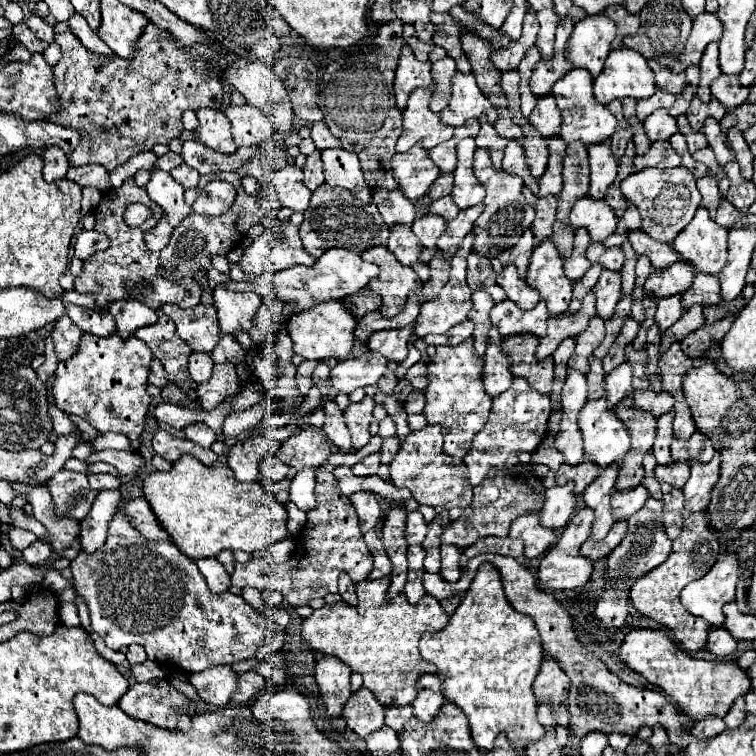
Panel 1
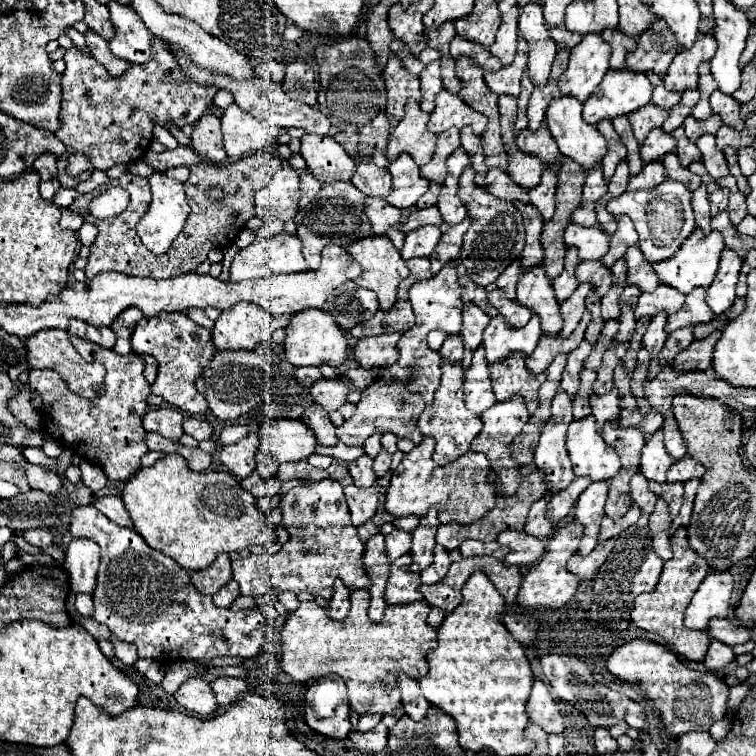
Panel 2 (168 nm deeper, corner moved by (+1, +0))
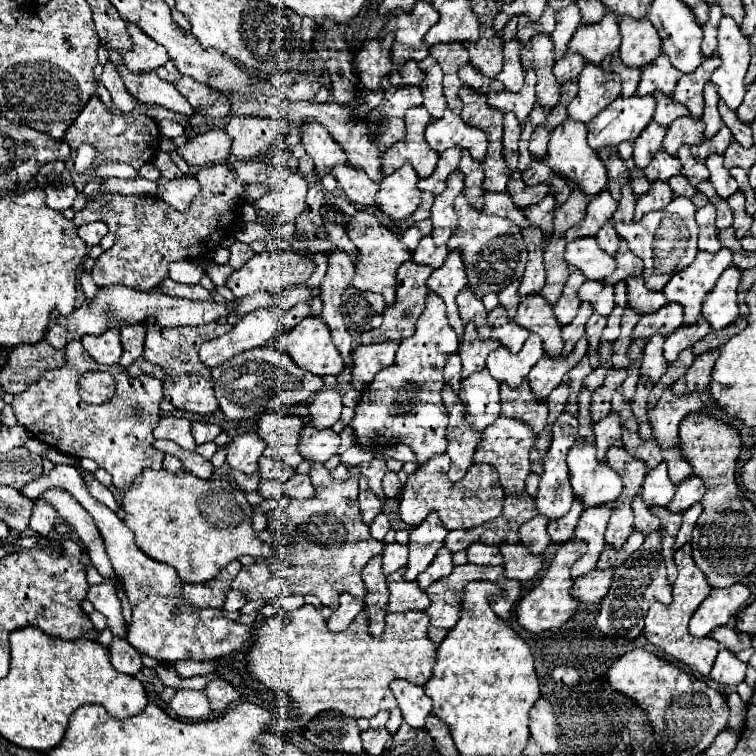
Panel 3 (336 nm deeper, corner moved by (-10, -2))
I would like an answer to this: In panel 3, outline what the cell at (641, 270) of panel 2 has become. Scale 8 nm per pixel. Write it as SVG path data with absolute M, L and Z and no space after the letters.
M627 278L627 304L639 314L651 314L667 304L665 296L661 292L651 292L643 286L643 278Z

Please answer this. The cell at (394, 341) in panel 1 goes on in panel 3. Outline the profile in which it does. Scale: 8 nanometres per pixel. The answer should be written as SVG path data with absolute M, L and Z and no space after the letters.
M383 342L383 344L369 344L359 346L353 350L353 378L351 384L355 390L365 390L375 374L395 362L399 342Z

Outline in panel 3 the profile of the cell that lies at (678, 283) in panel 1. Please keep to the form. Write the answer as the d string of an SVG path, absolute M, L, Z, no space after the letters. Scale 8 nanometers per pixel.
M667 304L653 314L641 316L639 324L633 328L631 340L649 340L655 334L669 336L683 324L683 308L679 304Z

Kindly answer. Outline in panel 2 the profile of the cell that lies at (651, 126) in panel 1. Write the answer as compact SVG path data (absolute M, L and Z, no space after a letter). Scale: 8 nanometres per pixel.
M660 126L652 128L650 134L646 136L646 140L640 146L640 156L644 162L654 162L654 160L662 160L664 154L676 150L676 140L672 134L666 134Z

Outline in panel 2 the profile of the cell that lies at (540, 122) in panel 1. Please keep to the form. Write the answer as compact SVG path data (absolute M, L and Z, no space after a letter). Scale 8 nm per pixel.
M544 124L536 130L536 132L528 132L526 128L518 132L518 138L516 138L518 146L522 152L528 152L528 154L536 154L540 156L546 164L548 162L556 162L560 160L560 152L556 148L556 142L552 140L552 134L544 128Z

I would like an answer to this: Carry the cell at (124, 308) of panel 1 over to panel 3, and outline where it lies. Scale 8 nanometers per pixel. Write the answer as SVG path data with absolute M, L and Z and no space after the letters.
M141 324L139 326L123 326L119 330L119 336L121 336L121 346L123 346L119 366L127 368L131 362L135 362L143 354L145 326L141 326Z

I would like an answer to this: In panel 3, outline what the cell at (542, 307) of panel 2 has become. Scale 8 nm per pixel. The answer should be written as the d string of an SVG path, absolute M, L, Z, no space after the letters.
M541 294L521 298L517 314L513 318L517 326L527 328L533 334L539 334L543 342L543 352L547 356L561 356L563 340L561 340L561 326L553 316L553 306L543 300Z

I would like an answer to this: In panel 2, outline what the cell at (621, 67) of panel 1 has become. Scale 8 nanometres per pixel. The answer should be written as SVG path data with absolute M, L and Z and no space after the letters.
M610 68L604 74L604 80L600 82L600 88L584 102L584 120L588 124L596 124L602 118L616 118L620 114L630 114L642 106L646 106L652 98L652 84L646 74L632 72L630 68L614 70Z

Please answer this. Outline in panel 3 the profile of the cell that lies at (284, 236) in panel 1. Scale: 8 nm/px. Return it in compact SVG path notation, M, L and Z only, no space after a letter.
M263 252L263 254L255 254L243 268L235 270L227 280L227 288L237 298L247 298L255 292L269 292L279 298L279 294L283 294L287 286L303 286L313 272L315 272L315 262L309 260L307 256L295 252L273 252L273 254Z

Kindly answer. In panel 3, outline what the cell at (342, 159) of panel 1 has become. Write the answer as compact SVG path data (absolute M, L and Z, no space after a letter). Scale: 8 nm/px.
M303 124L303 128L299 130L301 130L301 144L305 152L313 158L317 174L327 174L331 172L331 166L347 162L345 152L323 126Z

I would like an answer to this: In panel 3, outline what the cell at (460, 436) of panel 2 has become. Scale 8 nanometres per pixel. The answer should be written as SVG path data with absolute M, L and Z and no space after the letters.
M445 386L441 392L443 404L447 408L447 416L449 416L449 428L447 428L447 454L451 458L451 470L449 470L449 480L451 482L459 482L465 472L469 470L469 466L473 464L473 454L479 446L479 438L481 434L475 432L467 422L465 422L465 412L463 412L463 404L459 402L459 396Z

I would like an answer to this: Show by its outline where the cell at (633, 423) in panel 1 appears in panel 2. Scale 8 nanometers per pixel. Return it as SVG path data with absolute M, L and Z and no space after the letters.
M608 422L602 428L602 436L620 454L624 468L640 464L640 452L646 444L646 436L640 436L638 428L620 428L618 422Z

